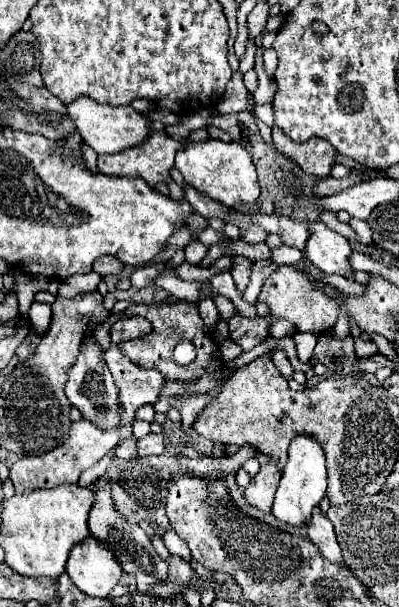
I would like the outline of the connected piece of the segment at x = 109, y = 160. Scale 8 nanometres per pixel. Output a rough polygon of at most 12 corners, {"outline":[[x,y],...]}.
{"outline":[[164,132],[138,148],[98,154],[106,176],[170,182],[182,144]]}

